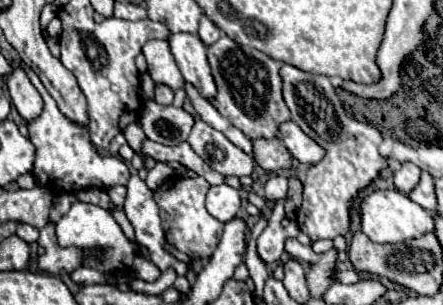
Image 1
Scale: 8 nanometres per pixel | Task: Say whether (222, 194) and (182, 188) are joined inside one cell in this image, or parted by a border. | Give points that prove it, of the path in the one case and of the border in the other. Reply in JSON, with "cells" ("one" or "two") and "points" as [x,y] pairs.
{"cells":"two","points":[[211,186],[205,198],[206,209],[212,217],[215,217],[224,224]]}

